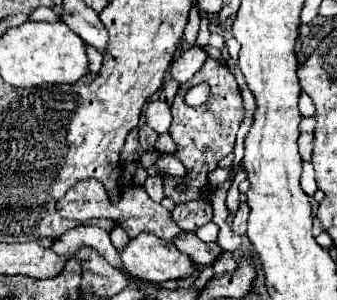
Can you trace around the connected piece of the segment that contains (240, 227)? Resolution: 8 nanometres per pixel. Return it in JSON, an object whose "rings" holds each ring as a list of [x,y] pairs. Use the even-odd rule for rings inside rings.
{"rings":[[[242,203],[240,209],[238,209],[238,213],[236,213],[236,217],[234,217],[234,221],[232,221],[232,231],[234,233],[246,235],[246,217],[248,217],[248,211],[250,211],[248,205]]]}

